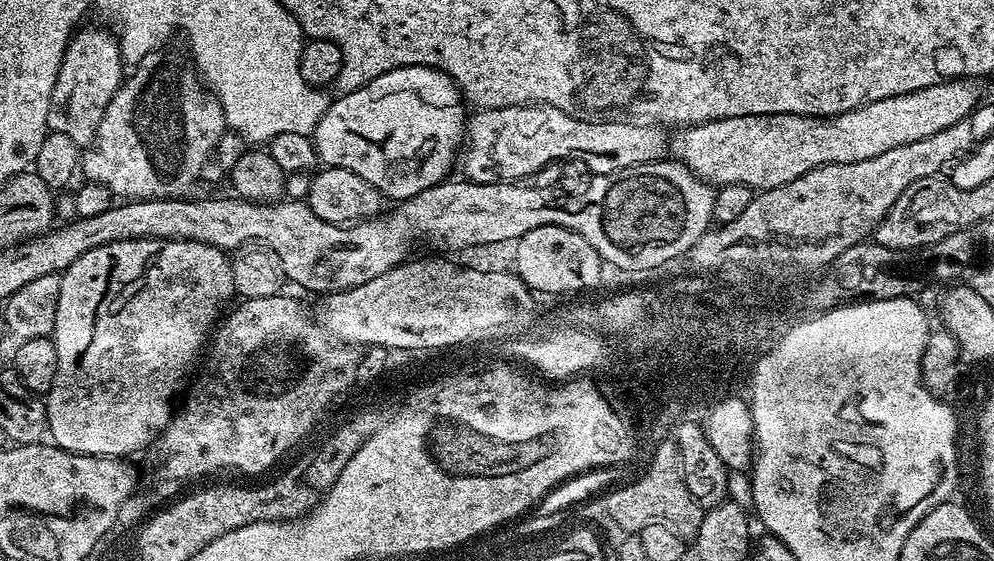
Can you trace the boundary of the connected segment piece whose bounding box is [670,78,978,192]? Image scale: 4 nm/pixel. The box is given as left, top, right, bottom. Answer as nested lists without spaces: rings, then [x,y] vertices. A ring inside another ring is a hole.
[[[971,79],[963,80],[944,80],[941,84],[928,86],[922,90],[916,90],[910,94],[900,94],[884,98],[878,102],[870,102],[864,104],[861,108],[855,108],[849,112],[843,112],[837,116],[799,116],[798,114],[750,114],[749,116],[735,116],[734,118],[722,118],[721,120],[707,120],[704,124],[694,124],[680,130],[680,133],[673,135],[670,140],[670,152],[675,159],[681,164],[685,164],[687,168],[694,173],[700,180],[705,180],[707,184],[713,186],[723,186],[726,184],[741,184],[753,190],[761,192],[768,191],[774,187],[786,185],[788,182],[793,182],[796,178],[800,178],[807,171],[814,170],[816,167],[821,167],[824,164],[834,163],[852,163],[862,162],[863,159],[870,159],[885,154],[888,150],[893,150],[895,147],[906,146],[907,143],[918,142],[919,140],[930,138],[931,135],[937,135],[939,131],[946,130],[947,127],[954,126],[960,120],[968,120],[972,116],[974,109],[977,107],[976,88]]]

